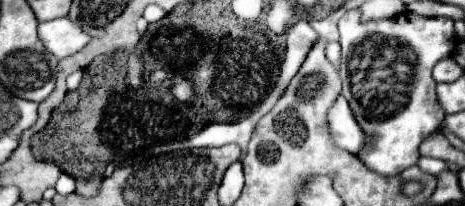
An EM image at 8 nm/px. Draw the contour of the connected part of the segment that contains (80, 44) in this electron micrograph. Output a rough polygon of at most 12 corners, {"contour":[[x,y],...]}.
{"contour":[[69,18],[41,22],[39,36],[59,60],[89,44]]}

